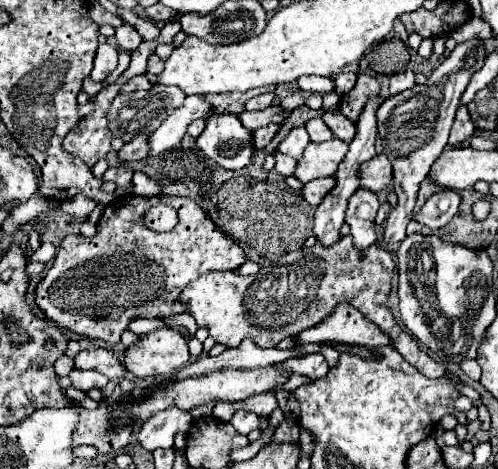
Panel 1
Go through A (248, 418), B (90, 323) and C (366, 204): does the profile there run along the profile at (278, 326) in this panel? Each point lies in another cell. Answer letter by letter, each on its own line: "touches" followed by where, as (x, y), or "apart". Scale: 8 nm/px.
A: apart
B: touches (197, 277)
C: touches (362, 248)

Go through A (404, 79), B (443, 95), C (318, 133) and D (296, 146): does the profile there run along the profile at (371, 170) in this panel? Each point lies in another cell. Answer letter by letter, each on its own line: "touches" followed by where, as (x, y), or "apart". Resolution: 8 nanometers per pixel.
A: apart
B: touches (391, 166)
C: apart
D: apart

